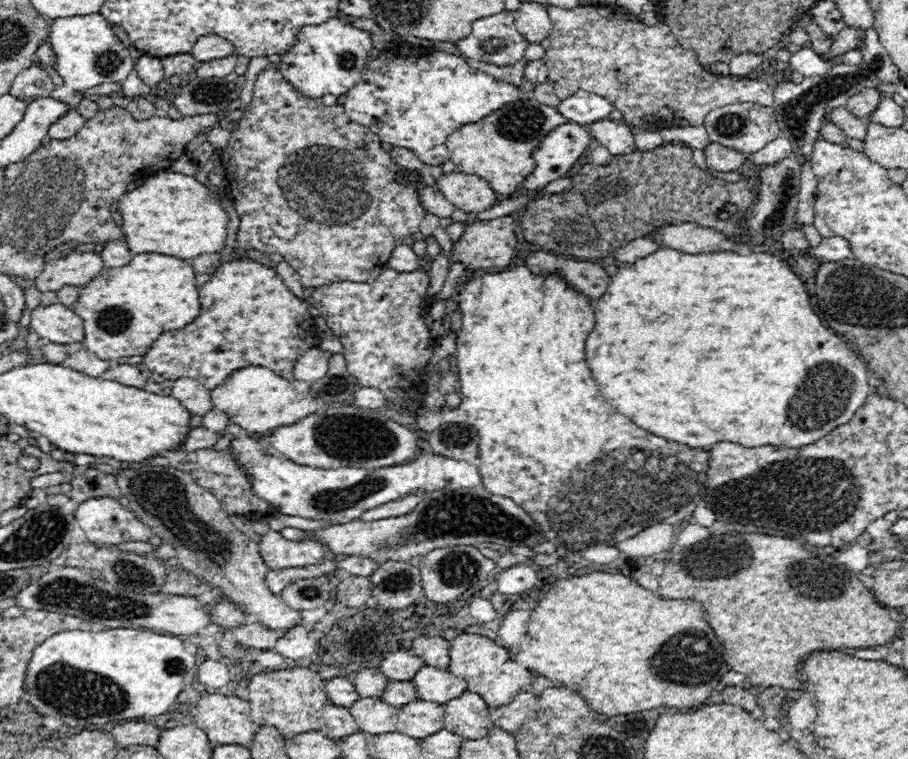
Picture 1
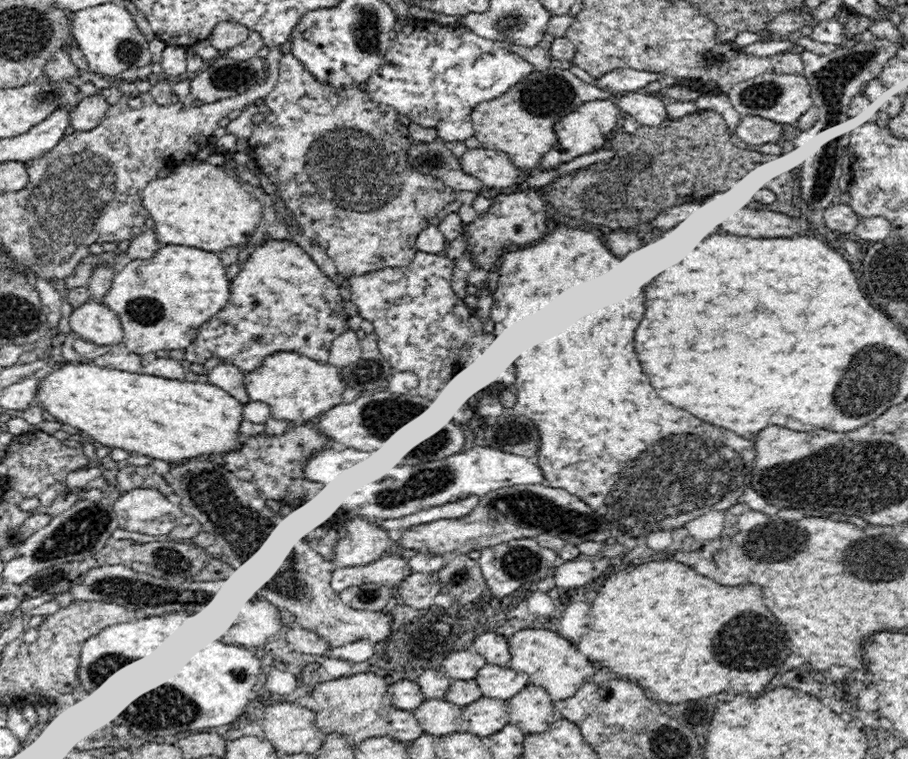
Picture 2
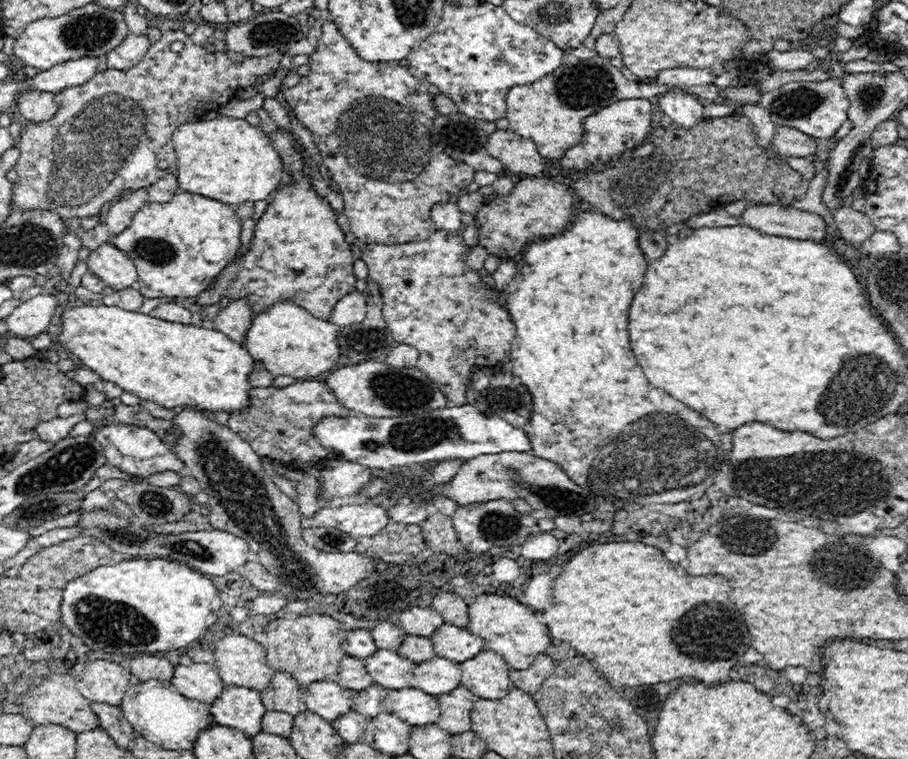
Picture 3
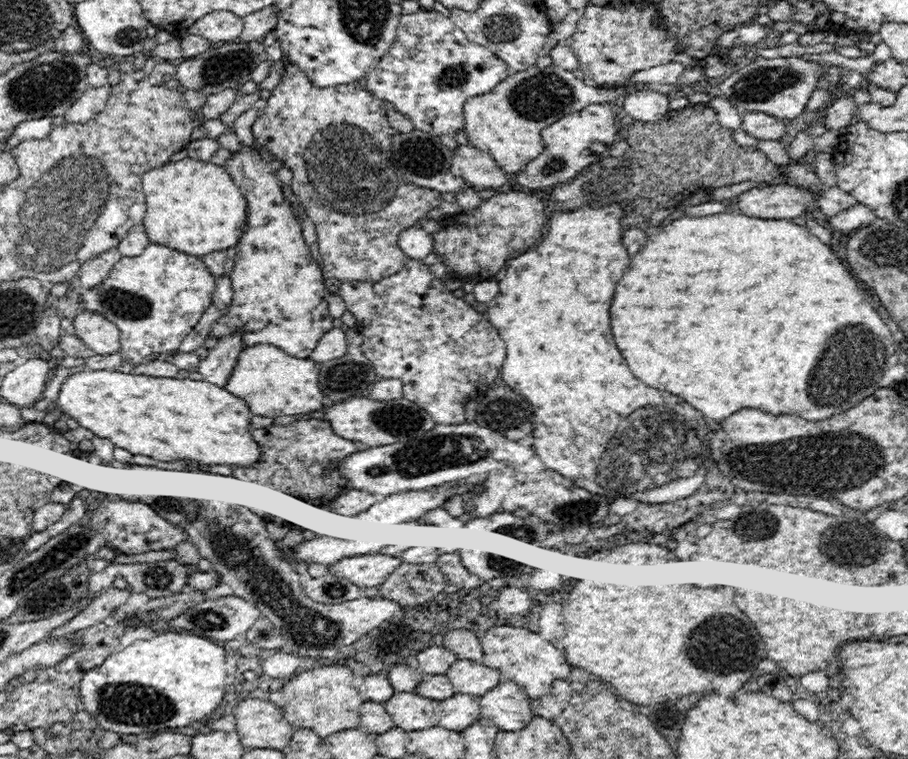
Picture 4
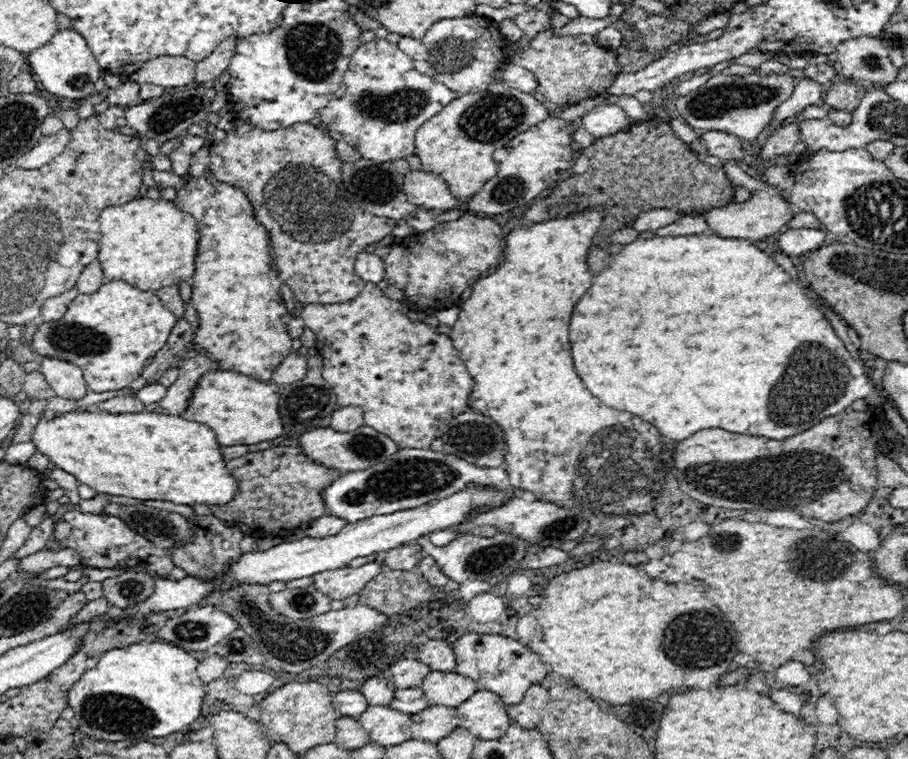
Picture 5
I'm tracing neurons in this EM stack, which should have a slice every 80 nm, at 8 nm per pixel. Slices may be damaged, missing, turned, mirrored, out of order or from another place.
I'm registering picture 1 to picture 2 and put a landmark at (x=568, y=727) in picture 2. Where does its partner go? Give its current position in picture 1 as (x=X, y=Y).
(x=504, y=733)

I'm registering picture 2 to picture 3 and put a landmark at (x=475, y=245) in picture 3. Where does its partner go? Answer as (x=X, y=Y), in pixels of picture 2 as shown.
(x=456, y=264)

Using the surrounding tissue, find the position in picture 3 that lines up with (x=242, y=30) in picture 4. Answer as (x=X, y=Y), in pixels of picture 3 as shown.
(x=289, y=0)

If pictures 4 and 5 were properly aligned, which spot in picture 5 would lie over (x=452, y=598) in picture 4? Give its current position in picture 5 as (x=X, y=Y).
(x=425, y=608)

